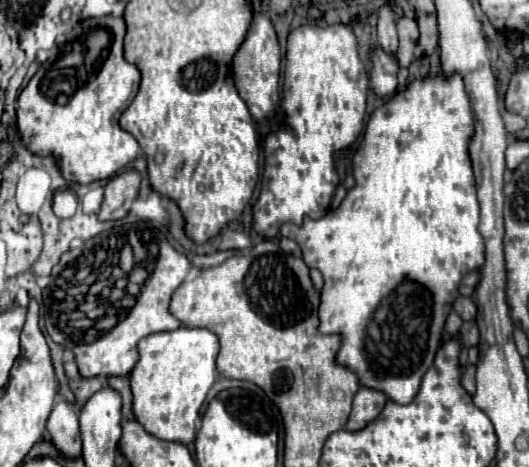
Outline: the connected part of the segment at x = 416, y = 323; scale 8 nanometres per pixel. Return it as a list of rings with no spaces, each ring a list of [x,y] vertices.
[[[439,71],[433,77],[425,79],[415,79],[403,93],[397,93],[391,97],[387,103],[383,103],[379,109],[373,111],[373,115],[367,121],[363,139],[359,143],[359,149],[353,157],[353,177],[355,177],[355,187],[347,191],[347,197],[339,205],[339,209],[327,213],[321,219],[309,219],[305,217],[301,227],[295,227],[293,223],[285,223],[281,227],[281,235],[295,239],[303,251],[305,263],[309,267],[317,267],[323,277],[325,285],[321,289],[321,333],[341,333],[345,337],[341,345],[341,353],[337,353],[337,361],[343,365],[349,365],[359,377],[361,385],[373,387],[383,391],[389,399],[397,403],[409,403],[419,389],[421,377],[425,371],[433,365],[435,351],[439,347],[439,337],[445,327],[447,315],[453,311],[453,301],[459,297],[459,283],[461,279],[473,271],[479,269],[485,263],[485,247],[483,247],[483,237],[479,233],[479,201],[477,201],[477,189],[475,189],[475,175],[473,175],[473,165],[469,157],[469,143],[473,139],[473,107],[471,99],[465,91],[465,81],[461,73],[449,73],[445,75]]]

